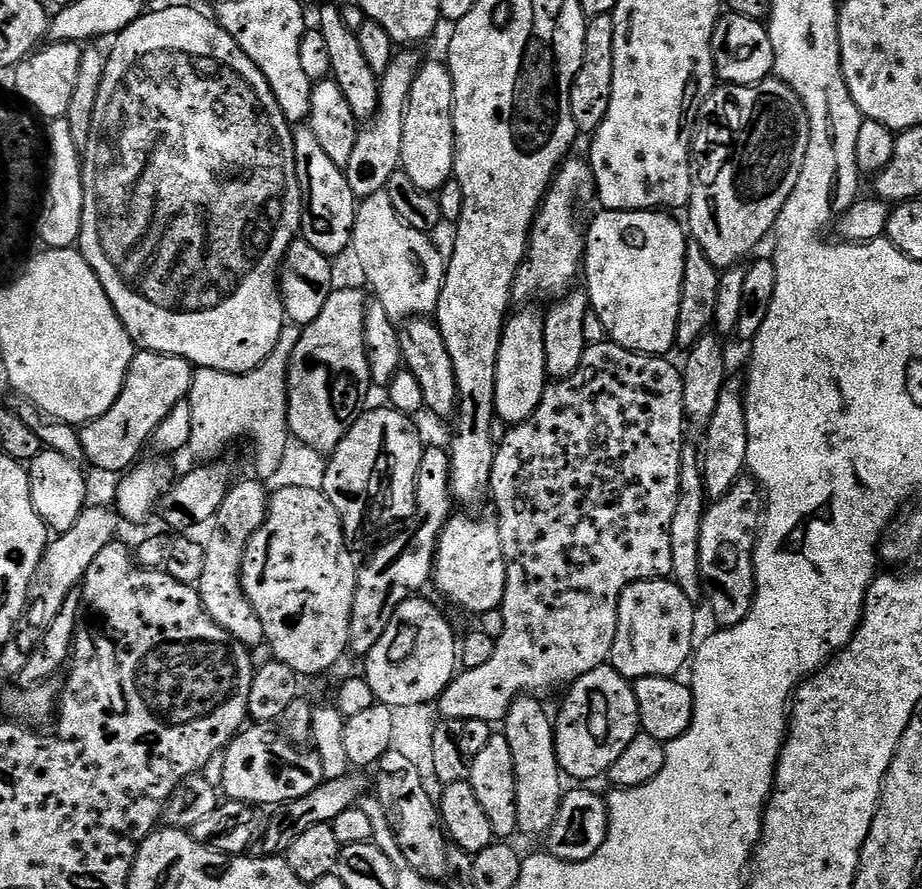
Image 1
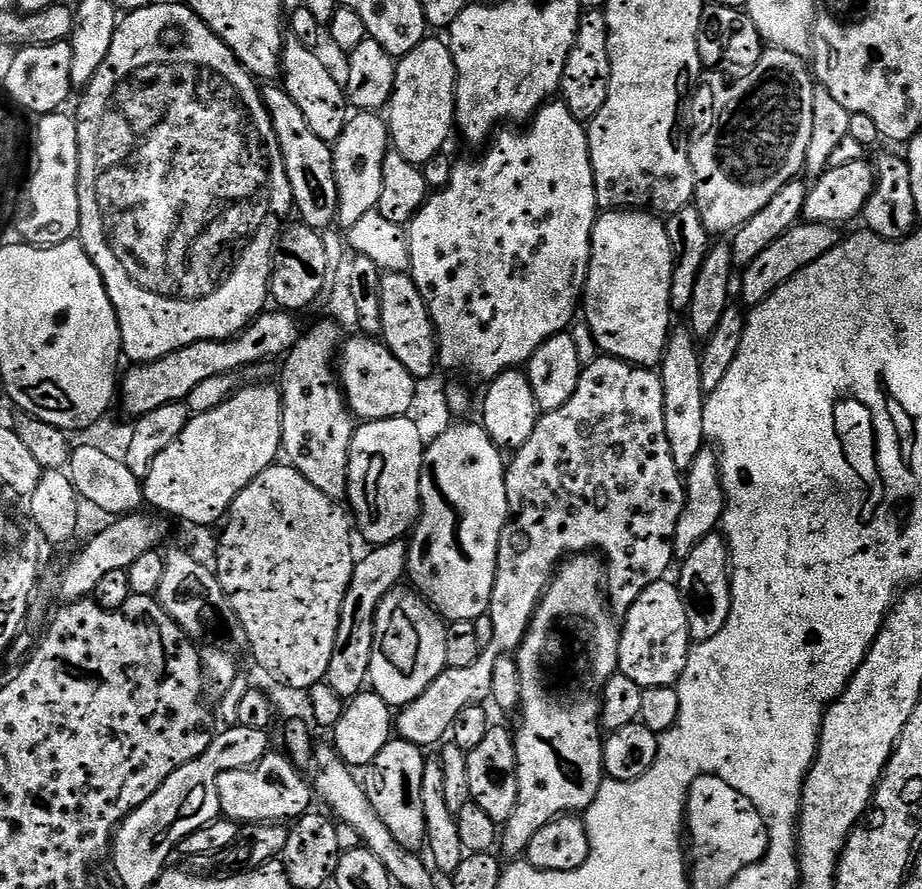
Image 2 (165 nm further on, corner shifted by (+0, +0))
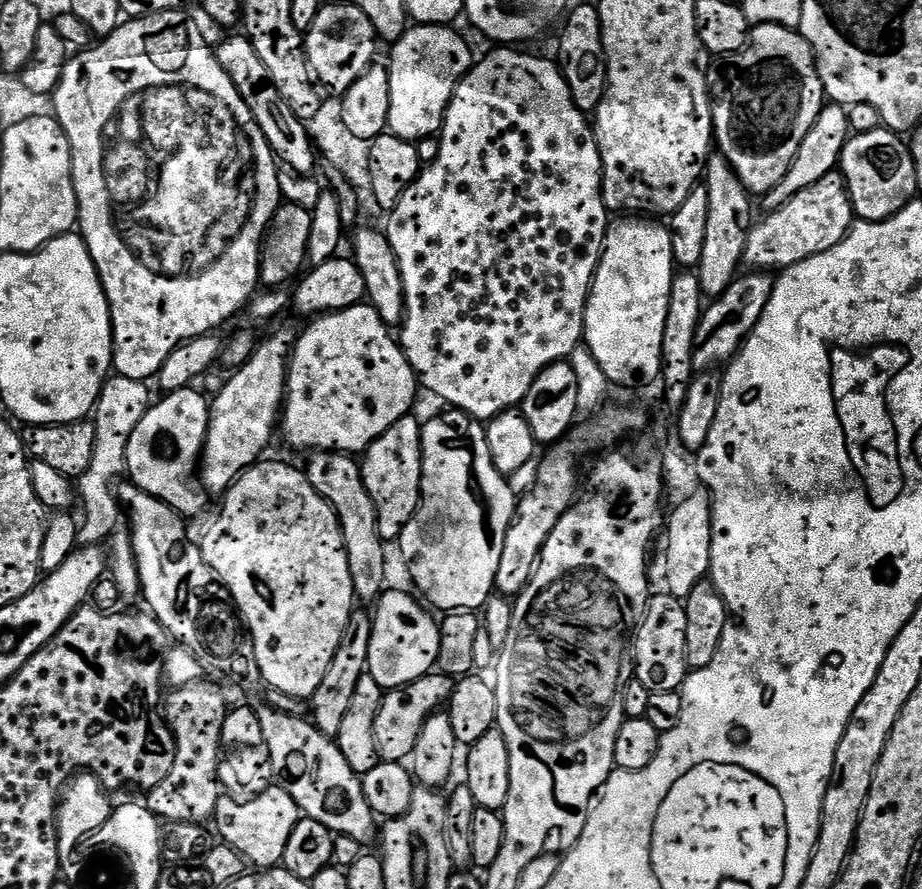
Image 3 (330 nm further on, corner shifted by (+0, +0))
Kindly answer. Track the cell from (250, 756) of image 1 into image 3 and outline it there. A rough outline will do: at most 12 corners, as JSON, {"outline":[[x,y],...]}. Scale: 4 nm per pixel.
{"outline":[[286,789],[216,803],[219,839],[253,869],[281,863],[302,819]]}

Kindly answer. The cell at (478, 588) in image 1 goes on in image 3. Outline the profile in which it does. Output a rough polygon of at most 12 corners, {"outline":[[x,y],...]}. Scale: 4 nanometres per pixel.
{"outline":[[424,420],[398,547],[441,613],[483,609],[518,503],[485,425]]}

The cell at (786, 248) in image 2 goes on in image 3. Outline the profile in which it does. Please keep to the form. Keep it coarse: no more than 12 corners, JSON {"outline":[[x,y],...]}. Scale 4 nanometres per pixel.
{"outline":[[767,271],[737,275],[705,307],[696,372],[727,365],[770,302]]}

